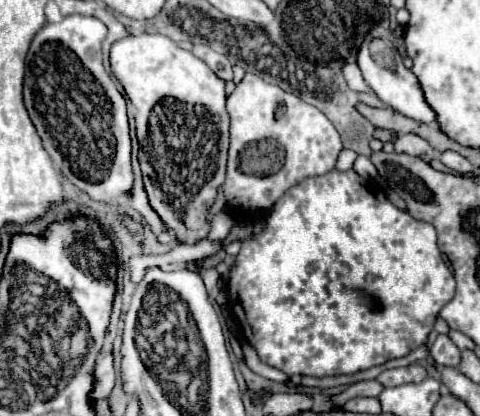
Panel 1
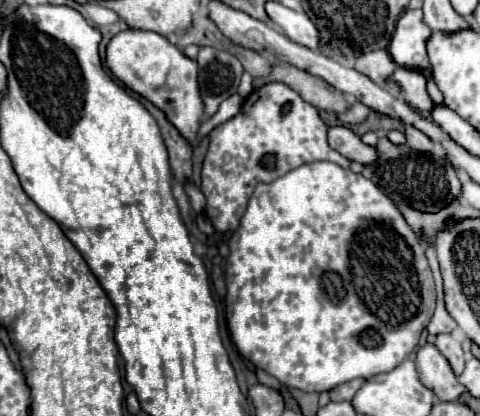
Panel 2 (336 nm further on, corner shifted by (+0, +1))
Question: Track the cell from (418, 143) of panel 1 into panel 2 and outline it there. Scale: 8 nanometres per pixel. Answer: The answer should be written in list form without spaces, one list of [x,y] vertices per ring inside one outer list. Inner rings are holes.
[[[406,126],[404,134],[406,134],[406,144],[416,152],[430,152],[434,146],[434,142],[414,126]]]

